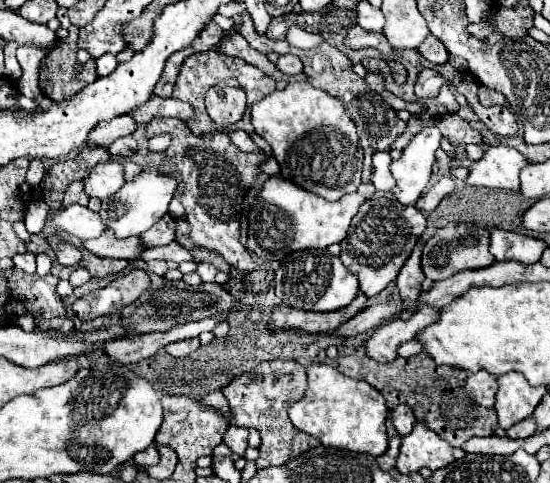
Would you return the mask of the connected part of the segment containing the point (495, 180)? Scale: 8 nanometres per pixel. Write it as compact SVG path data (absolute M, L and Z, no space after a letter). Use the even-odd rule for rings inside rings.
M490 146L486 148L484 156L478 162L474 162L474 166L470 168L470 176L466 178L466 184L518 190L520 170L528 164L530 162L514 148Z

